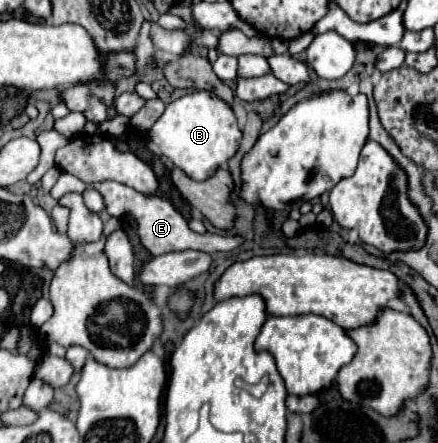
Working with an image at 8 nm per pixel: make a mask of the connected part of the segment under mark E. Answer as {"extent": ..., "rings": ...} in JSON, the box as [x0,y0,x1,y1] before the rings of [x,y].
{"extent":[50,174,242,256],"rings":[[[60,174],[58,182],[54,184],[54,188],[50,190],[50,194],[58,200],[62,194],[66,192],[84,192],[84,190],[90,190],[90,188],[96,188],[102,198],[104,198],[104,204],[106,204],[106,212],[114,218],[120,218],[120,216],[132,216],[138,224],[138,236],[140,236],[140,242],[142,246],[154,254],[154,256],[160,256],[160,254],[168,254],[168,252],[184,252],[184,250],[198,250],[198,252],[206,252],[206,254],[212,254],[212,252],[230,252],[234,250],[236,246],[242,244],[240,238],[230,238],[230,236],[218,236],[218,234],[196,234],[188,228],[186,220],[182,218],[182,214],[162,196],[148,196],[148,194],[142,194],[138,190],[132,190],[130,186],[124,186],[120,182],[114,182],[114,180],[104,180],[104,182],[80,182],[76,176],[72,174]]]}

